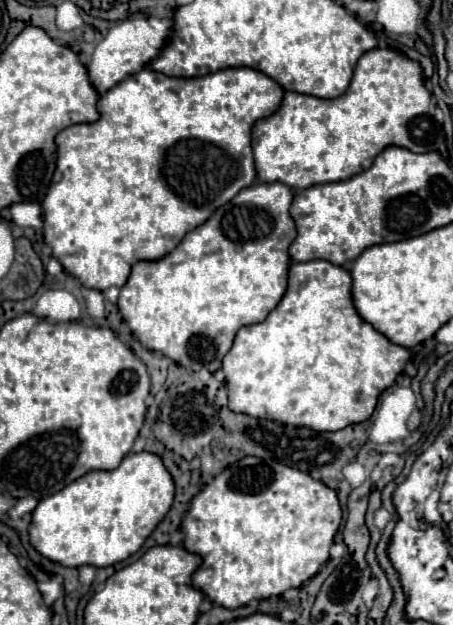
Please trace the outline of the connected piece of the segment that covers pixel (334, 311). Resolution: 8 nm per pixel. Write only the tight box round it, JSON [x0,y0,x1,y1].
[222,261,410,431]

